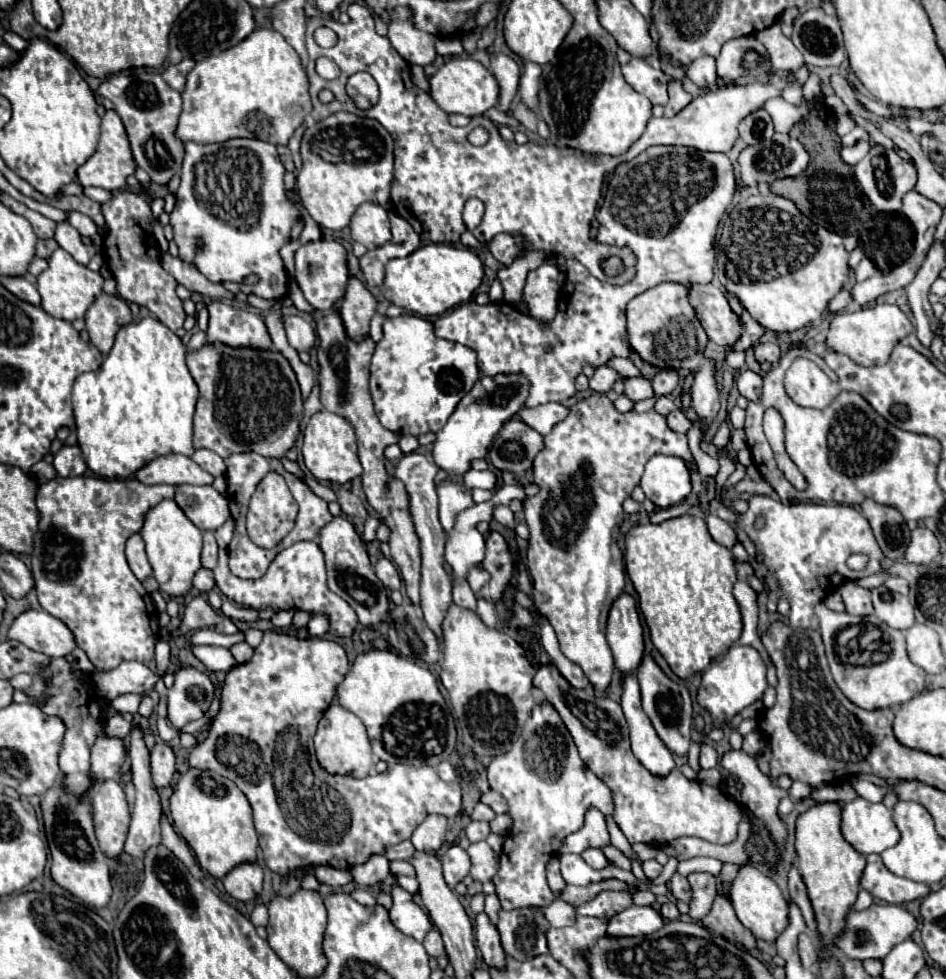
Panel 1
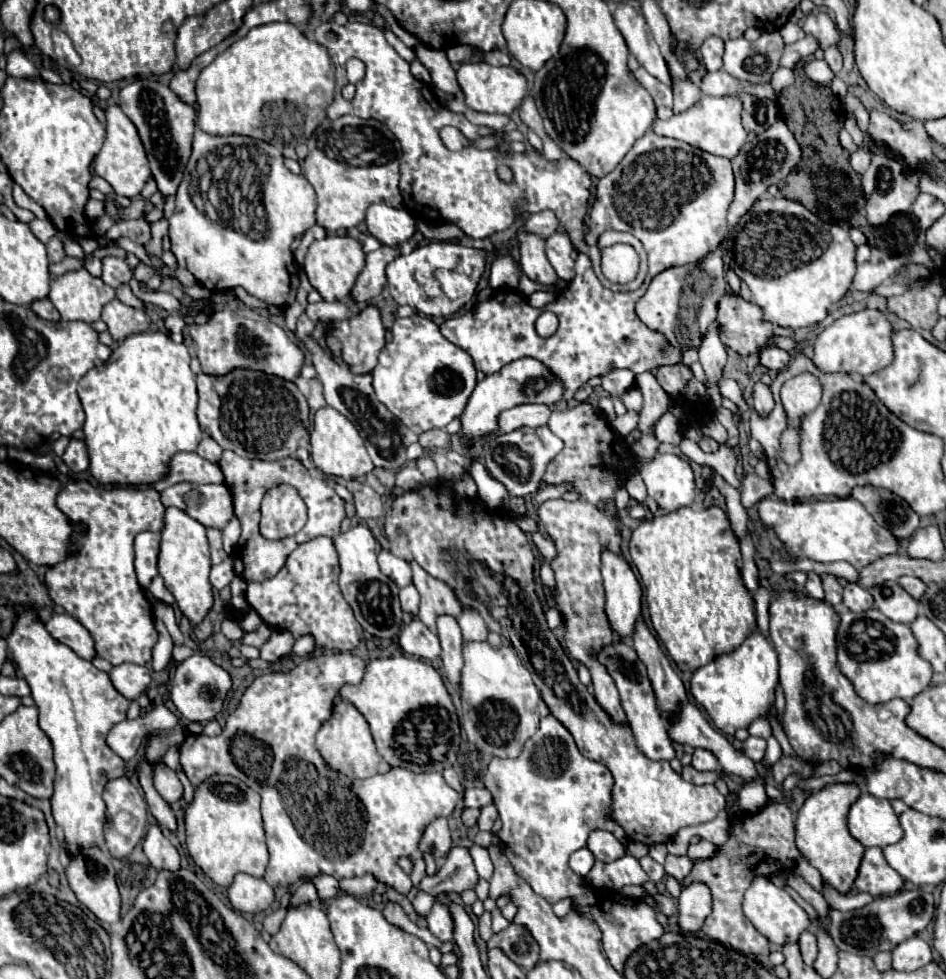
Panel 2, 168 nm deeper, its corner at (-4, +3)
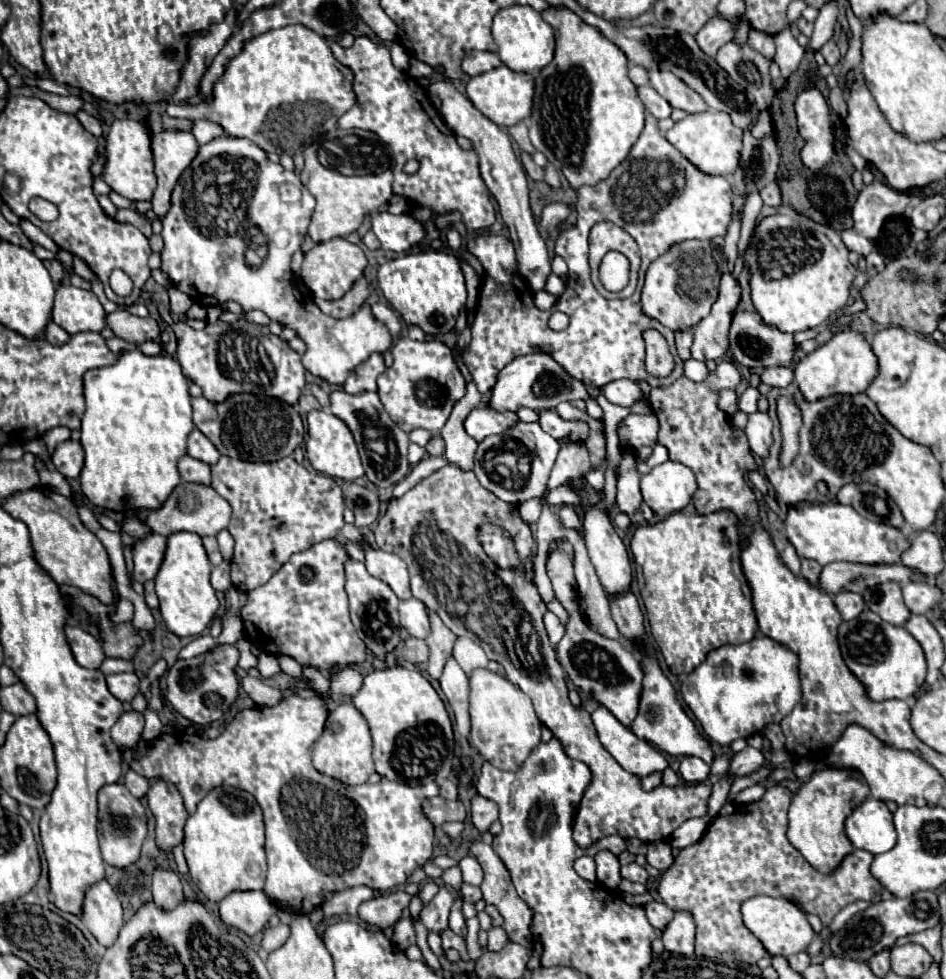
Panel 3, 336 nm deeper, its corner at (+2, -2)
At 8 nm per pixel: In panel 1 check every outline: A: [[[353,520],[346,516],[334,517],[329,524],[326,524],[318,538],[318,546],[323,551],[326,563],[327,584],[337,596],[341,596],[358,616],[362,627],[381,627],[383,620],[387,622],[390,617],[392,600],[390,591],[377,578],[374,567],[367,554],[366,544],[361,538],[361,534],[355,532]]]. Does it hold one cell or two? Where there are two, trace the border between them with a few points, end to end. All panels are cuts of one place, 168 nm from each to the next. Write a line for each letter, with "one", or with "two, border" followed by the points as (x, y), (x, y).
A: one

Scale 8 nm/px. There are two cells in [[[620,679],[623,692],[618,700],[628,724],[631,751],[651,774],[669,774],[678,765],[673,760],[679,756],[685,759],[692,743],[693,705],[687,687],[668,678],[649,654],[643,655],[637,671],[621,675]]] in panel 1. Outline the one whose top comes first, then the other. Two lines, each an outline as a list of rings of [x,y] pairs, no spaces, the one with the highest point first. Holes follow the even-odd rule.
[[[649,654],[643,655],[636,673],[640,682],[643,711],[651,720],[657,736],[663,740],[674,756],[677,758],[681,756],[681,759],[685,759],[689,745],[692,743],[691,729],[694,719],[692,700],[687,687],[668,678]]]
[[[630,671],[628,674],[621,675],[620,679],[623,679],[623,692],[621,692],[621,697],[618,696],[618,700],[620,701],[622,714],[624,714],[628,724],[631,751],[633,751],[635,758],[637,758],[651,774],[657,776],[669,774],[673,768],[677,767],[678,762],[673,762],[673,760],[676,760],[676,756],[669,751],[669,748],[665,746],[663,740],[657,736],[651,720],[647,717],[647,713],[643,711],[640,682],[636,671]]]

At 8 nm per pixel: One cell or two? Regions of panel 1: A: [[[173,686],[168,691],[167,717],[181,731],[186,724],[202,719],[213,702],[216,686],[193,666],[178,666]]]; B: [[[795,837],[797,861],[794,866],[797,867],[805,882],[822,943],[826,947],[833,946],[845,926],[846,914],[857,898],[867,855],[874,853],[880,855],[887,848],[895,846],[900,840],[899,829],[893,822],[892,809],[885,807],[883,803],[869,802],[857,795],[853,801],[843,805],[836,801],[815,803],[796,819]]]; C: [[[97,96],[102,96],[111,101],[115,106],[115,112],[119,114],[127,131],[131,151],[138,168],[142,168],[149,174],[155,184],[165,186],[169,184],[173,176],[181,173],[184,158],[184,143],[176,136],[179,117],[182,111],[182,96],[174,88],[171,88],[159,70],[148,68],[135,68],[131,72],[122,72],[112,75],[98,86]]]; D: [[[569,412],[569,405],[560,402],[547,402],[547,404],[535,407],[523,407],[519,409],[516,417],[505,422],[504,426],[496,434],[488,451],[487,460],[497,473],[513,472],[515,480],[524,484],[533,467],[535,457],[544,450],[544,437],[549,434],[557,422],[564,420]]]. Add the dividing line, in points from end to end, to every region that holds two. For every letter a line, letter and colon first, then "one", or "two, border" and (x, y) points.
A: one
B: two, border (842, 805), (840, 831), (860, 853), (866, 856)
C: one
D: two, border (516, 417), (535, 429), (543, 437)

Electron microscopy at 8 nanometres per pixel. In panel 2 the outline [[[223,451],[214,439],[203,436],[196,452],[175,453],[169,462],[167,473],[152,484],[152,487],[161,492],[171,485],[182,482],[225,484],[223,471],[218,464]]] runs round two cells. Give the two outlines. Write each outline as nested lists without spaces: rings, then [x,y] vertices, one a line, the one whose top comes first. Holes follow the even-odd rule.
[[[203,436],[203,439],[200,441],[197,446],[197,455],[207,459],[210,463],[218,464],[221,460],[223,454],[223,448],[211,439],[211,437]]]
[[[177,452],[171,458],[167,473],[152,484],[161,492],[176,483],[225,484],[223,471],[219,464],[210,463],[197,455],[197,452]]]

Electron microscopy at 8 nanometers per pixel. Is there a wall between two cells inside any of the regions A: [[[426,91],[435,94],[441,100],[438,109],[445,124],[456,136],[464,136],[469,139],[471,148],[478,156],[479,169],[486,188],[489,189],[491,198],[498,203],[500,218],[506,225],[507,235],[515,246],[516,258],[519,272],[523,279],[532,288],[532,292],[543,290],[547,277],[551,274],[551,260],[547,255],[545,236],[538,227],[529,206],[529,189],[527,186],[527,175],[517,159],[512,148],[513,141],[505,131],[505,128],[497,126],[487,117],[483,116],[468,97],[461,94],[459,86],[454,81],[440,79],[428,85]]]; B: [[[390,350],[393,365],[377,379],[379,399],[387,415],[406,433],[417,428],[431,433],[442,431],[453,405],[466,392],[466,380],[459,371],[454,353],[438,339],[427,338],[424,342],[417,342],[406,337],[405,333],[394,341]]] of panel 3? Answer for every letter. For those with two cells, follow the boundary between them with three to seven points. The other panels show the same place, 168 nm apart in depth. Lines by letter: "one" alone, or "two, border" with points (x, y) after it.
A: one
B: one

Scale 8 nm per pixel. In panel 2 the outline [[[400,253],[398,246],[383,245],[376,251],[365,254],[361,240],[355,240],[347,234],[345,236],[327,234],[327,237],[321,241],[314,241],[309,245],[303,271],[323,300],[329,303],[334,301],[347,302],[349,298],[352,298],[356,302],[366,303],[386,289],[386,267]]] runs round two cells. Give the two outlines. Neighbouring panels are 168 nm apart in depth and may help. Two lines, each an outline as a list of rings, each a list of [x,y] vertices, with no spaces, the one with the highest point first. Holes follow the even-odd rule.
[[[327,234],[327,237],[321,241],[314,241],[309,245],[303,271],[307,274],[312,287],[323,297],[323,300],[329,303],[334,301],[347,302],[357,277],[365,265],[365,257],[361,240],[355,240],[347,234],[345,236]]]
[[[383,245],[365,257],[365,265],[359,273],[355,286],[351,290],[350,298],[356,302],[370,302],[373,297],[380,295],[386,289],[386,267],[396,259],[401,251],[398,246]]]

